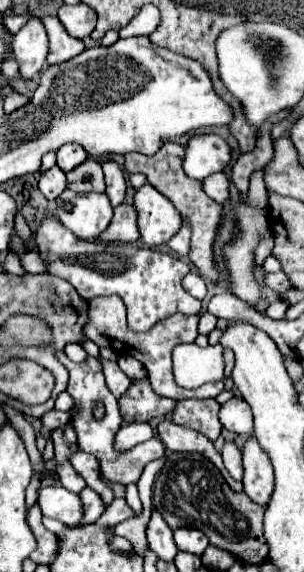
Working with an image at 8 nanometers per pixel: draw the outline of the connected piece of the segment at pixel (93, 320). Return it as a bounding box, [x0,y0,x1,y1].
[84,296,224,400]

